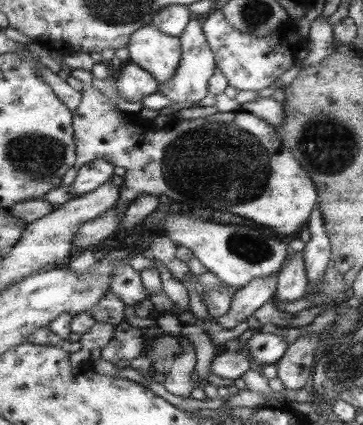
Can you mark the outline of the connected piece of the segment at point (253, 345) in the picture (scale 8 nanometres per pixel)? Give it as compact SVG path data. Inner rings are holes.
M257 332L242 347L247 348L248 353L254 358L257 366L261 364L277 365L287 355L290 348L289 342L285 340L285 336L262 332Z

